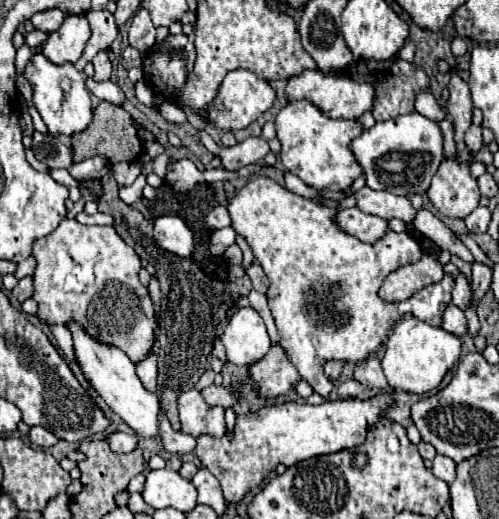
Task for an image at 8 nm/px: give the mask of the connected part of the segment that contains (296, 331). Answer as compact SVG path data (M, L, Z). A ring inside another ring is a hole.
M255 177L249 181L241 191L237 191L233 199L227 201L227 209L233 221L231 227L247 239L255 259L269 277L267 301L281 335L281 347L287 351L287 357L297 367L299 375L321 397L327 397L334 388L334 382L323 373L323 365L329 359L367 359L381 347L395 321L399 321L403 315L413 315L433 327L441 327L441 315L451 305L451 291L455 285L451 275L443 275L439 283L421 289L411 299L401 303L387 303L377 295L381 281L391 271L421 259L419 245L407 233L389 231L375 243L363 243L353 235L339 231L339 227L331 223L331 207L303 199L269 177Z

